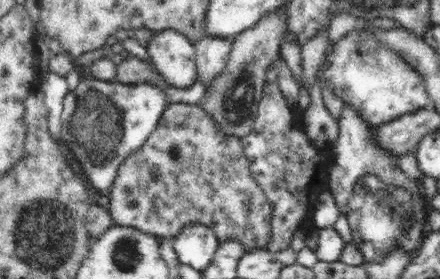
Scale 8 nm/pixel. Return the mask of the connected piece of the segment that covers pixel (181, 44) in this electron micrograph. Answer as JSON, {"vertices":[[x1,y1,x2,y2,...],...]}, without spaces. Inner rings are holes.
{"vertices":[[166,29,154,35,146,48,152,62,156,65,155,71,170,85,176,88,190,87,198,80,196,67,195,44,178,31]]}

